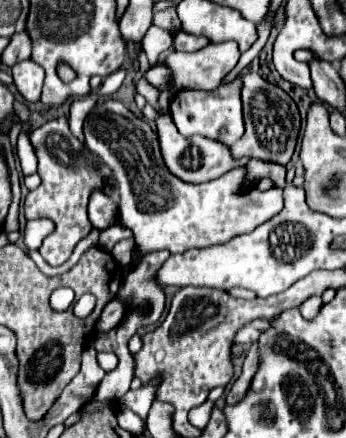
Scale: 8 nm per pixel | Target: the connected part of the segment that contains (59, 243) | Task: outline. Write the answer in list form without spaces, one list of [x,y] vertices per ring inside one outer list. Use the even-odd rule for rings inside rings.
[[[55,118],[31,132],[31,144],[39,158],[39,176],[41,184],[37,190],[25,198],[25,218],[49,218],[55,224],[55,230],[43,240],[39,252],[51,266],[61,266],[73,252],[79,240],[91,232],[91,222],[87,218],[87,202],[93,190],[103,192],[105,182],[113,182],[113,172],[101,162],[99,156],[89,152],[69,130],[67,118]]]

